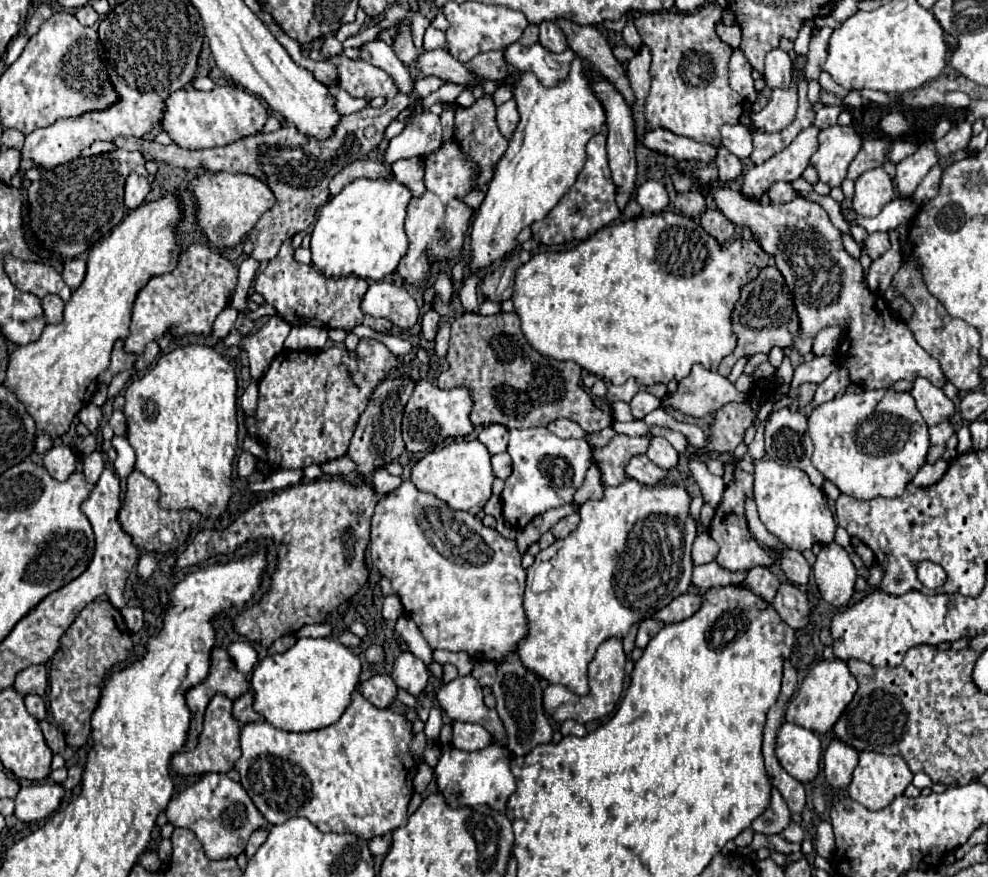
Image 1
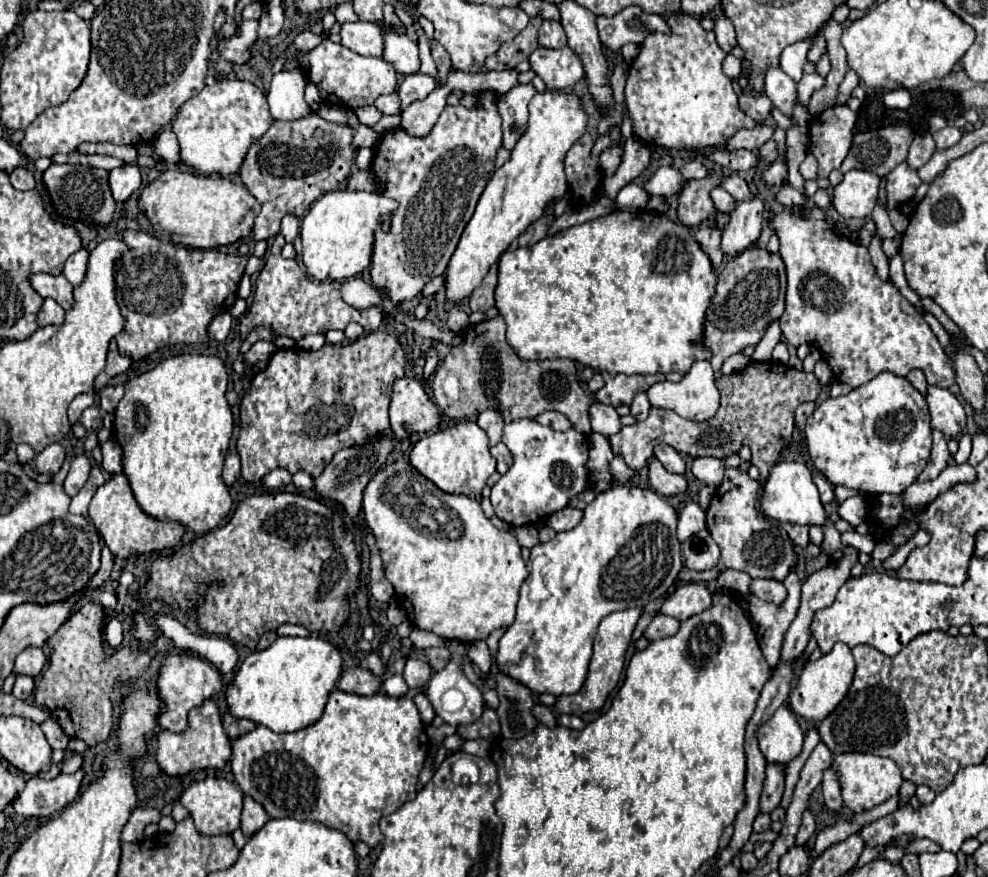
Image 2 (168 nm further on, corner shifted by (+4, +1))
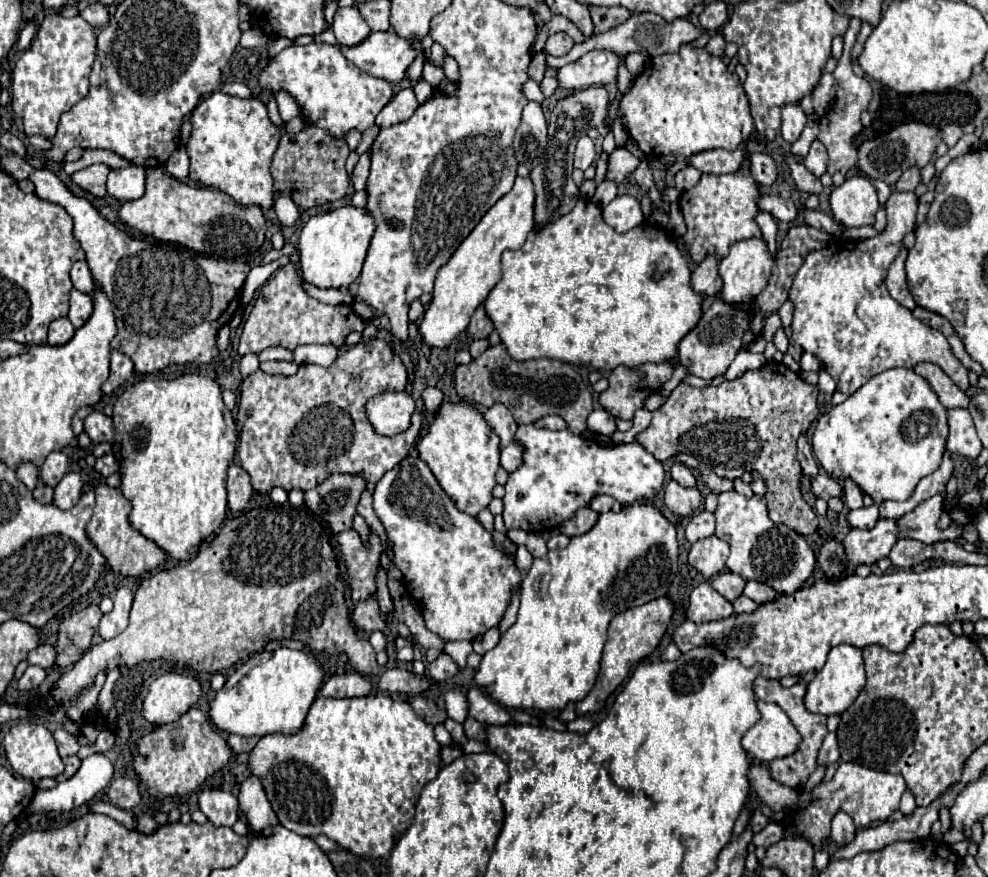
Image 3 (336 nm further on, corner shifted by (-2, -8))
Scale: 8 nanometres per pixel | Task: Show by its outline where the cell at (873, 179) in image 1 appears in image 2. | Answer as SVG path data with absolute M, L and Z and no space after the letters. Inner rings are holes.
M850 170L834 188L832 204L844 218L868 218L878 200L880 178L864 170Z

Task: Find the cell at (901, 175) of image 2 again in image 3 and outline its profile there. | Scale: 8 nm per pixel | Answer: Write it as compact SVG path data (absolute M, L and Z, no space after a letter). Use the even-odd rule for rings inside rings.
M892 191L886 213L888 213L888 225L886 229L866 241L842 241L832 243L820 251L812 251L806 255L802 267L798 269L794 283L790 287L790 299L794 303L794 319L792 319L792 339L806 351L816 355L826 371L836 381L836 391L852 395L856 389L860 389L870 377L892 369L892 367L908 367L912 369L920 361L930 361L942 367L942 371L962 389L966 391L970 387L968 381L968 369L954 357L946 337L924 325L922 321L914 319L912 311L902 307L898 301L894 301L884 285L886 271L890 263L896 259L896 255L902 251L904 235L916 229L916 211L918 211L918 199L914 193L906 191Z

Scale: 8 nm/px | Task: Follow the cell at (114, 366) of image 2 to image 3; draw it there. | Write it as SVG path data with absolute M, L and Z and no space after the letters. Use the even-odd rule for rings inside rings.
M112 351L112 359L110 359L110 377L108 381L118 387L124 381L128 381L134 375L134 365L128 359L128 355L120 353L120 351Z

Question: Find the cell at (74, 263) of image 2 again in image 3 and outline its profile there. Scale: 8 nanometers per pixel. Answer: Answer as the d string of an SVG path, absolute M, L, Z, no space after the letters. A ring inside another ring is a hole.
M76 261L70 269L70 277L72 277L74 289L78 289L82 293L94 291L94 279L92 279L92 273L90 273L86 261Z

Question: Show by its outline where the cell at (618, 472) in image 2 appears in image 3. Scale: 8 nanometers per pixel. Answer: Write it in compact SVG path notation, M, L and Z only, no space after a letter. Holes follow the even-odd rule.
M520 425L518 431L516 431L516 441L520 441L524 445L524 463L508 477L504 489L506 489L506 495L504 495L504 523L506 523L506 529L524 529L524 531L548 531L548 529L554 529L558 527L560 523L572 519L572 515L580 509L580 507L586 507L592 497L596 495L602 495L602 493L608 493L612 495L616 501L620 501L622 505L630 505L634 501L640 501L640 499L650 499L654 495L658 495L658 491L664 487L664 479L666 479L666 473L664 473L664 467L662 463L652 455L648 453L644 447L640 447L640 443L632 443L632 445L612 445L612 447L604 447L600 445L598 441L590 441L586 437L580 437L580 435L574 435L570 429L562 429L562 431L550 431L550 429L536 429L534 425Z

